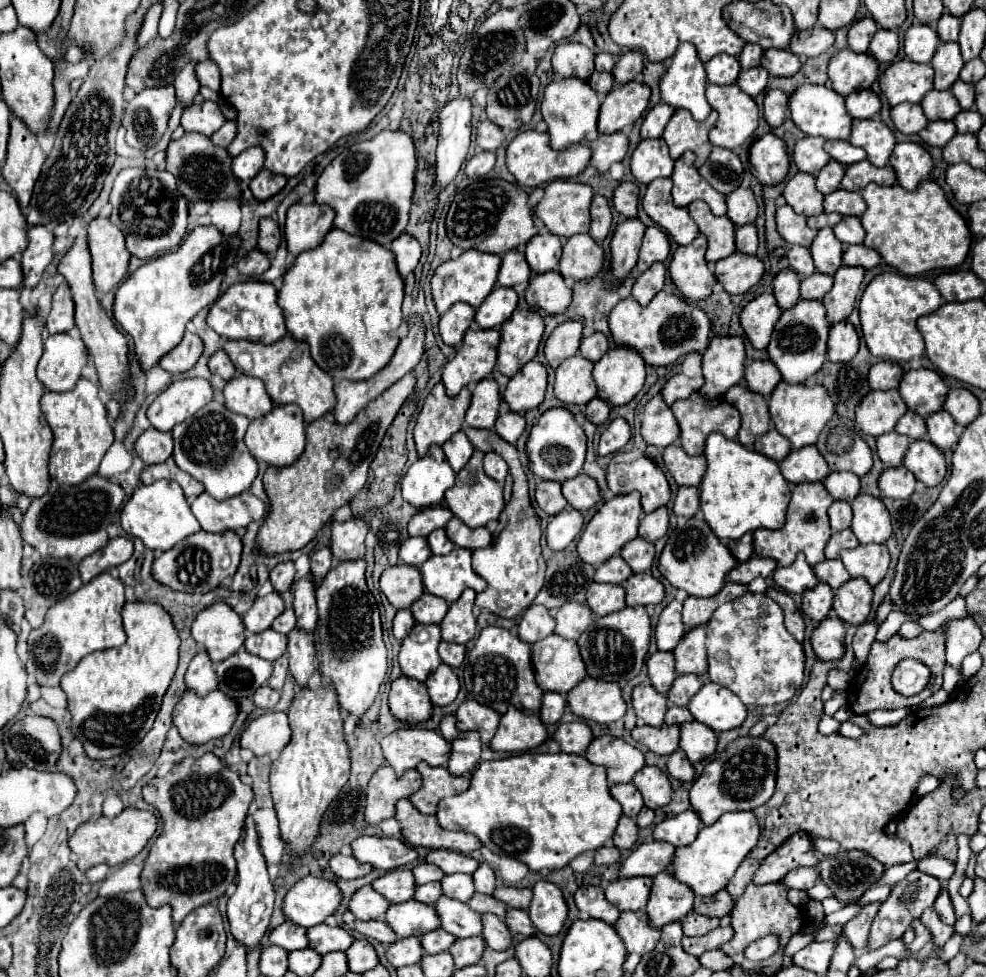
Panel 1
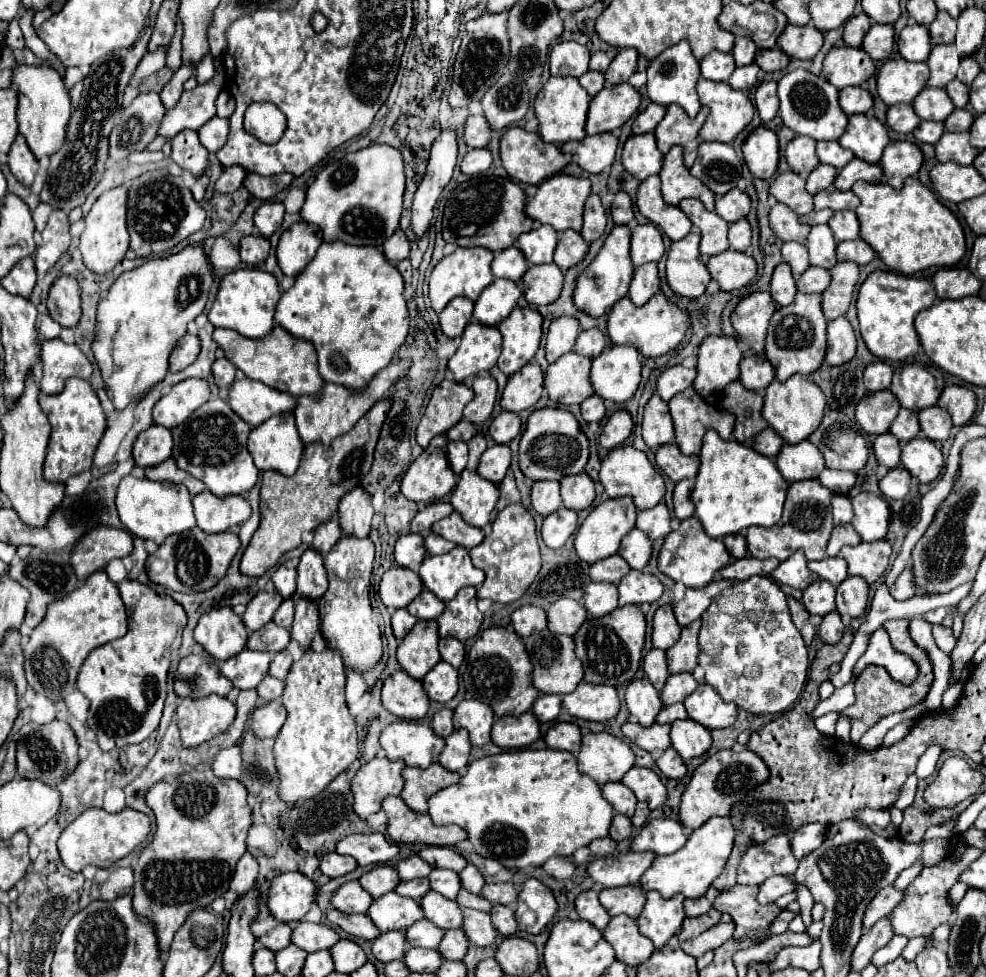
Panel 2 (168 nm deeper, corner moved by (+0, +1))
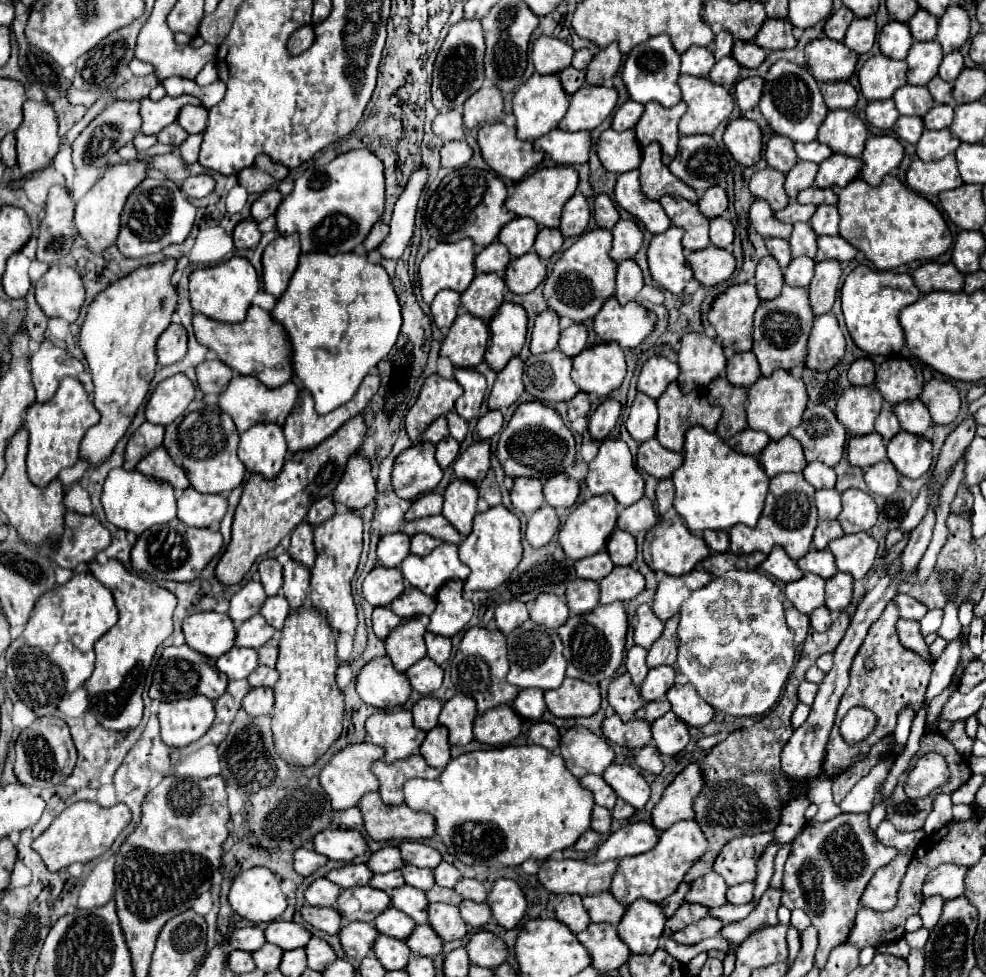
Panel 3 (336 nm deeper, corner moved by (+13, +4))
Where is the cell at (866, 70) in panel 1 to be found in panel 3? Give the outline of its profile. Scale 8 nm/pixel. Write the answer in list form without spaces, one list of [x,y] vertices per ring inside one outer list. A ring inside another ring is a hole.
[[[828,37],[814,39],[808,49],[808,71],[816,81],[846,81],[856,69],[856,57],[844,43]]]

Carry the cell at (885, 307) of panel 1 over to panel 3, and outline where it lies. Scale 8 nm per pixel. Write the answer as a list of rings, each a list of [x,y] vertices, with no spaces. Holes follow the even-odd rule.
[[[860,265],[846,277],[840,299],[848,333],[864,353],[886,357],[900,353],[904,347],[904,329],[900,327],[898,315],[906,305],[912,305],[920,299],[920,291],[910,275],[890,271],[880,273]]]

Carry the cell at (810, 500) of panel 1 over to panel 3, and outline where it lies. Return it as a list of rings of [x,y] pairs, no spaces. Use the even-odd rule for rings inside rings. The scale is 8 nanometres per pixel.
[[[782,473],[770,479],[770,491],[764,513],[756,527],[736,525],[730,529],[730,551],[732,553],[770,553],[774,545],[786,549],[792,559],[804,557],[812,549],[812,535],[816,529],[816,503],[814,487],[804,479],[802,473]]]

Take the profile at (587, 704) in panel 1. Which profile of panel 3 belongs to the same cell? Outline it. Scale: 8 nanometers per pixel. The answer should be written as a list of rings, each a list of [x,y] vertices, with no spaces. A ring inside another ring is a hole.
[[[564,679],[560,689],[544,691],[544,701],[556,717],[590,717],[600,709],[600,689],[580,679]]]

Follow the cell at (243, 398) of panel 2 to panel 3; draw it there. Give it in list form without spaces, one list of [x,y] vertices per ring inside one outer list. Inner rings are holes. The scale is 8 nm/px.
[[[234,375],[232,381],[228,383],[228,387],[220,393],[218,405],[220,405],[222,411],[226,411],[234,419],[236,429],[240,433],[244,433],[246,429],[250,429],[256,423],[284,425],[288,413],[292,411],[292,407],[296,403],[296,397],[298,397],[298,387],[292,381],[288,381],[282,387],[270,389],[270,387],[262,385],[256,377],[250,377],[250,375]]]

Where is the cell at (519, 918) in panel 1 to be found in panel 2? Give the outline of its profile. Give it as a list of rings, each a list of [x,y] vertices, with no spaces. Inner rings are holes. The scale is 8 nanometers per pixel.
[[[493,904],[493,912],[489,912],[489,916],[493,920],[495,930],[501,936],[511,936],[511,934],[515,934],[519,930],[517,922],[515,922],[515,916],[513,916],[513,910],[509,906],[497,906],[497,904]]]

